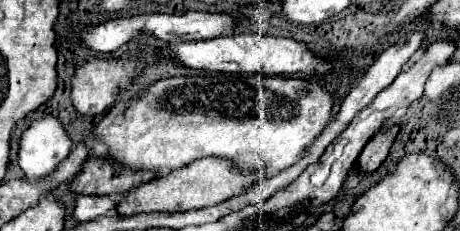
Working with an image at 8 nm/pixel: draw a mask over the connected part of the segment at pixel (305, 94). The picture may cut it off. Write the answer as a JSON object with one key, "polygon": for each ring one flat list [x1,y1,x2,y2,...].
{"polygon":[[210,74,158,80,138,100,118,102,96,126,94,134,108,144,108,156,122,166,152,168,164,174,168,168,182,168,204,156,230,156,242,164,266,164,270,174,296,164,332,120,334,98,318,82,286,76]]}

